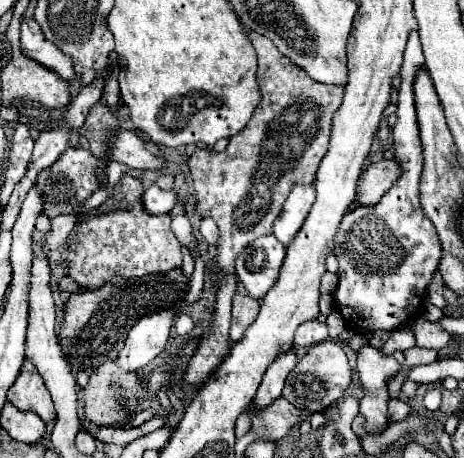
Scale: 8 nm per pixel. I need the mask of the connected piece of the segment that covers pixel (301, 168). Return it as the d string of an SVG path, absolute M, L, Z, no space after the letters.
M249 31L249 41L253 43L255 51L257 51L257 59L259 59L259 85L261 85L261 103L257 105L251 121L229 139L229 145L225 151L215 153L215 151L193 151L193 155L189 157L189 169L191 169L191 179L197 191L197 213L201 217L211 217L215 219L221 235L217 241L217 263L223 269L223 281L219 285L217 291L217 305L215 305L215 313L213 313L213 329L211 335L203 339L203 343L199 345L199 351L195 353L195 357L189 363L187 373L183 373L181 385L183 389L189 389L193 385L199 385L203 381L207 381L209 373L215 371L215 367L219 365L219 361L223 361L223 355L229 353L231 349L231 341L229 341L229 323L231 323L231 297L235 293L235 257L257 237L261 235L271 235L273 229L273 221L279 215L291 185L297 183L313 183L319 163L325 157L327 149L329 149L329 137L331 137L331 119L335 115L335 111L341 105L343 99L343 87L333 87L333 85L323 85L317 83L313 79L309 79L303 69L299 69L295 63L291 63L287 57L283 57L275 45L271 45L271 41L255 31Z

